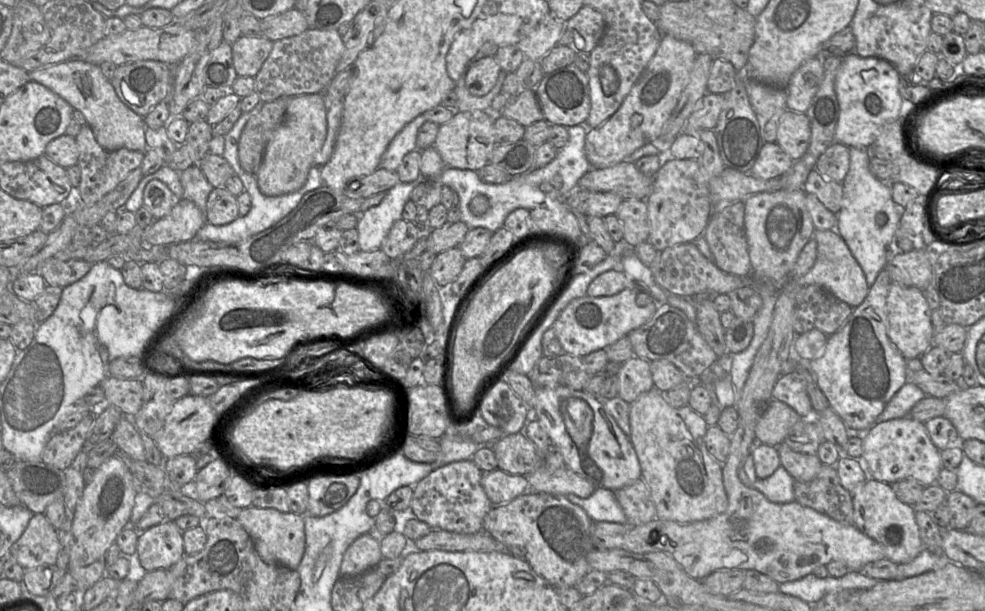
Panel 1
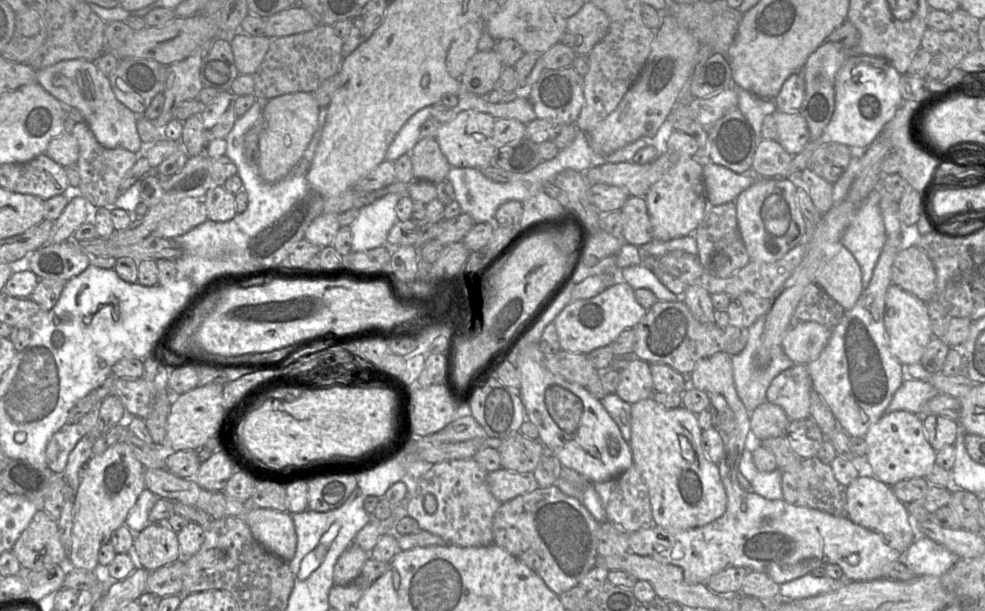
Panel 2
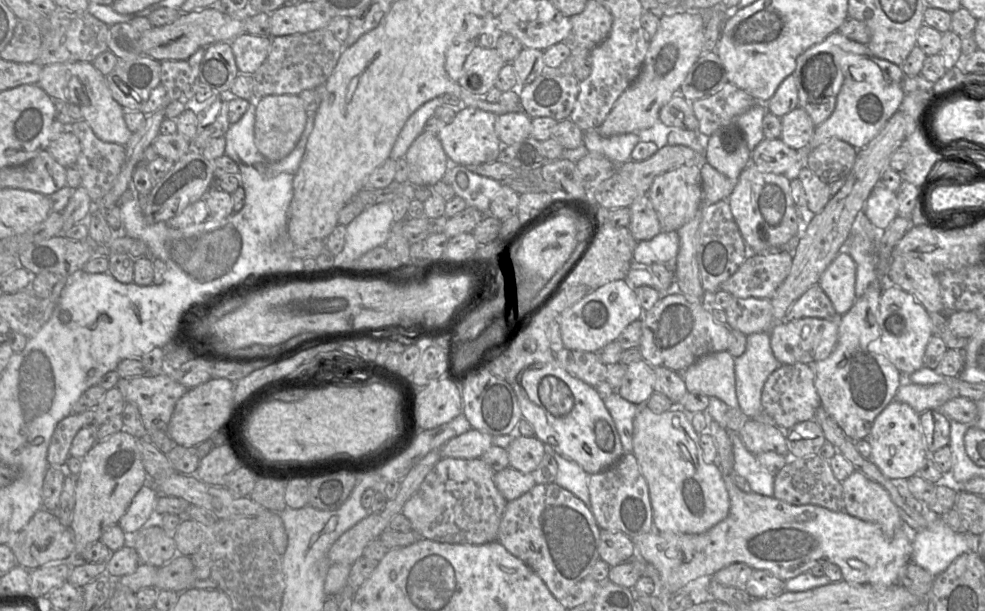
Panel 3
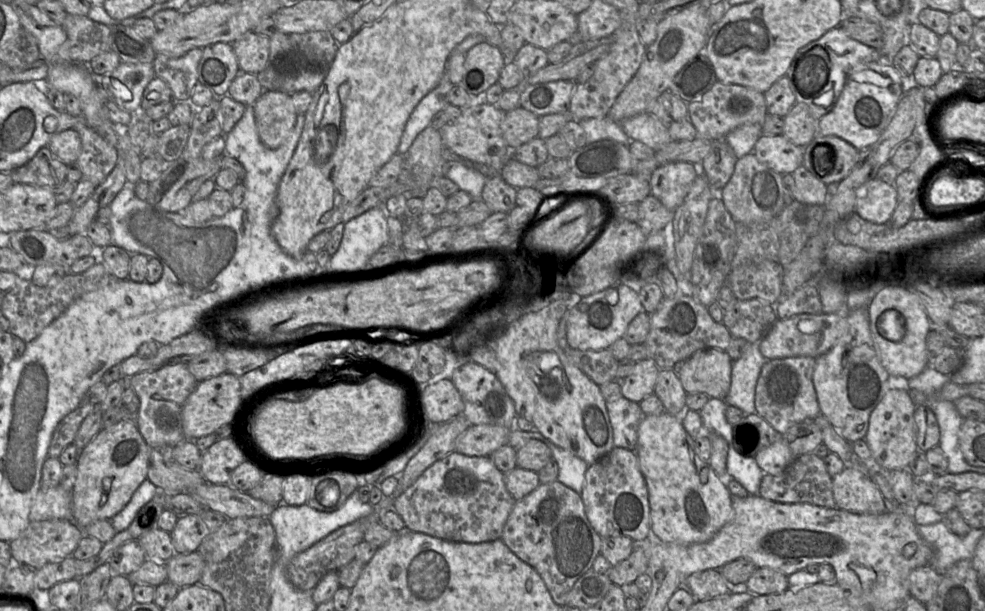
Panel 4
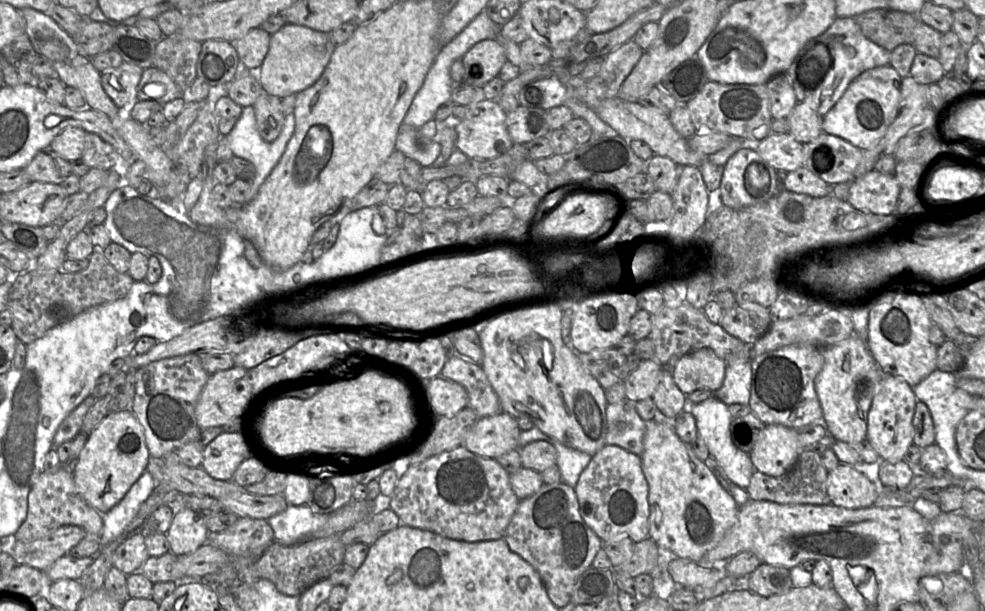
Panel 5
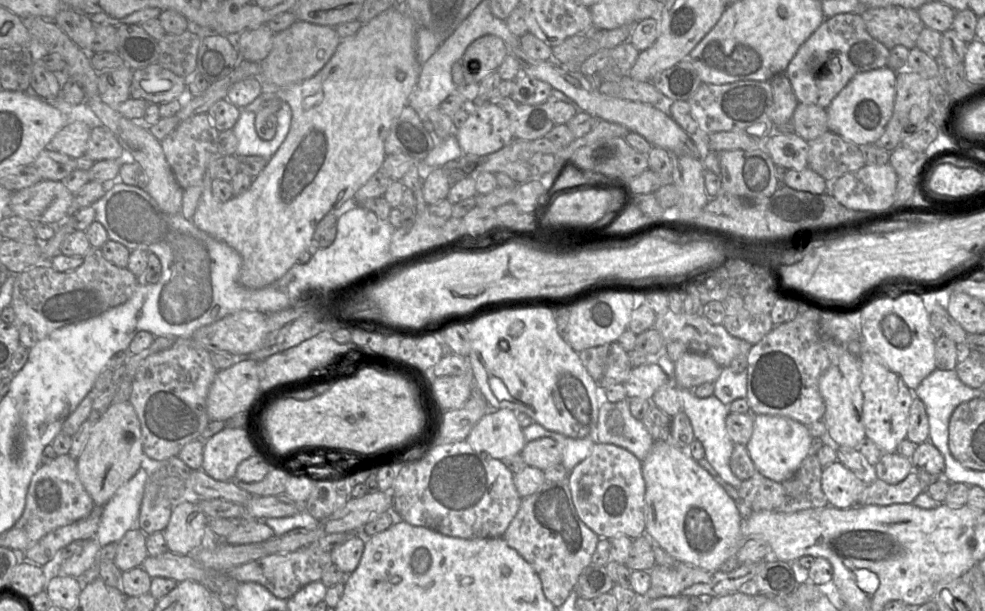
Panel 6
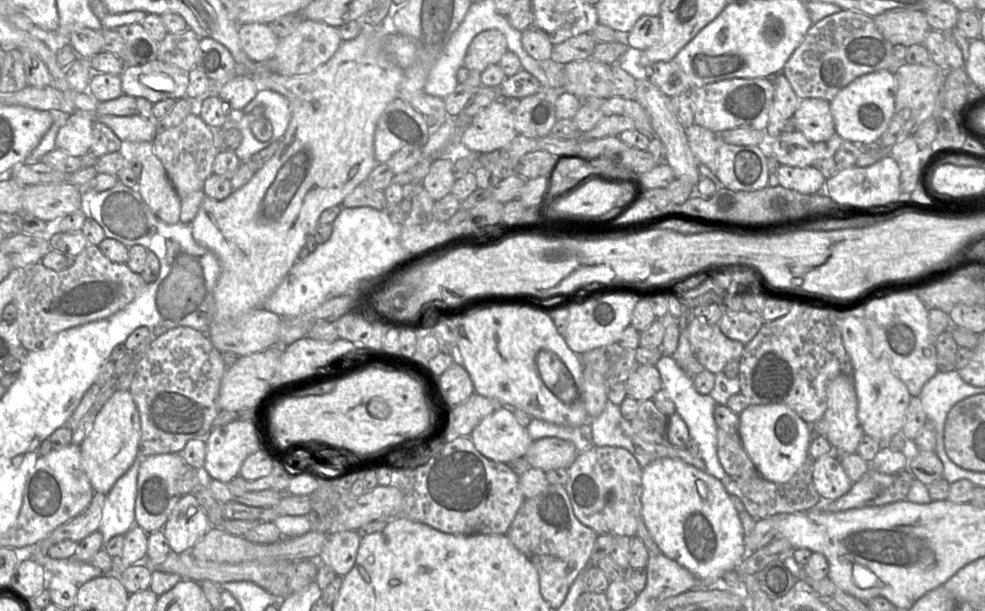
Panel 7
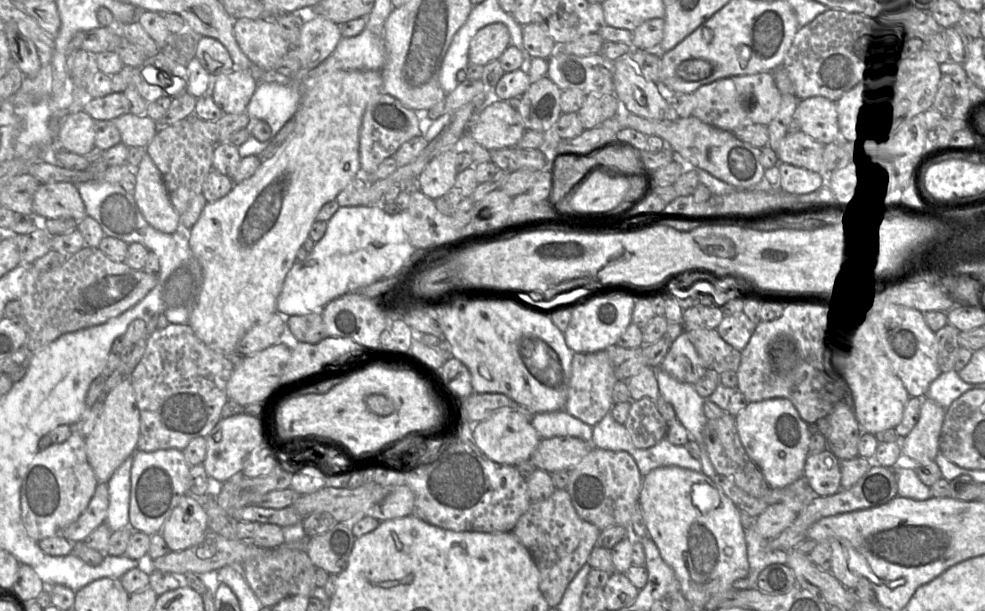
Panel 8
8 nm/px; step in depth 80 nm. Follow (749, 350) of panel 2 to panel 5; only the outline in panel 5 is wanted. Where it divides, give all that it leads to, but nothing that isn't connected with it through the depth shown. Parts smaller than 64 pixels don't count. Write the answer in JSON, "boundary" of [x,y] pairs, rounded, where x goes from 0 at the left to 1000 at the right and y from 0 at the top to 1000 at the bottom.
{"boundary":[[[761,591],[752,597],[738,597],[733,632],[725,642],[738,664],[742,661],[760,663],[763,625]]]}

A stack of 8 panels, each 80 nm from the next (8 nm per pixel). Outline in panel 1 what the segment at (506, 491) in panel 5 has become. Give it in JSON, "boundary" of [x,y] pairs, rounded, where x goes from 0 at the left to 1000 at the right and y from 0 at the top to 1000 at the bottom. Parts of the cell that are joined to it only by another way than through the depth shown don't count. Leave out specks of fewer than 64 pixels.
{"boundary":[[[477,753],[464,755],[451,761],[439,771],[434,781],[419,795],[417,836],[424,851],[435,858],[438,866],[448,866],[466,874],[482,874],[490,869],[490,851],[499,833],[501,825],[495,817],[489,792],[490,773]]]}

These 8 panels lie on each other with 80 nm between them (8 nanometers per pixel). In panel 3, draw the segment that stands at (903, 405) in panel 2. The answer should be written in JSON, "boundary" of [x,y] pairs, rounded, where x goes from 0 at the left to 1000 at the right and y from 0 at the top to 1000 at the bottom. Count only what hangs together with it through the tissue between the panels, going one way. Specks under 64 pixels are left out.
{"boundary":[[[960,619],[957,627],[947,630],[916,628],[912,635],[909,655],[923,663],[930,676],[941,671],[952,671],[958,660],[972,650],[963,624],[970,619]]]}

